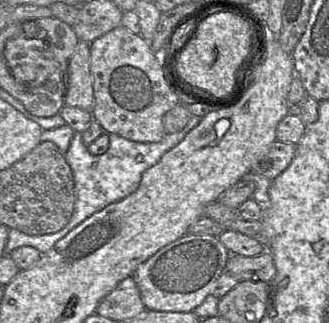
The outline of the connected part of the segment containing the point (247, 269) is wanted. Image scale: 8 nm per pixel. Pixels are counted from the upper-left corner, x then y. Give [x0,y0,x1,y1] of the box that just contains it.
[226,251,276,283]

